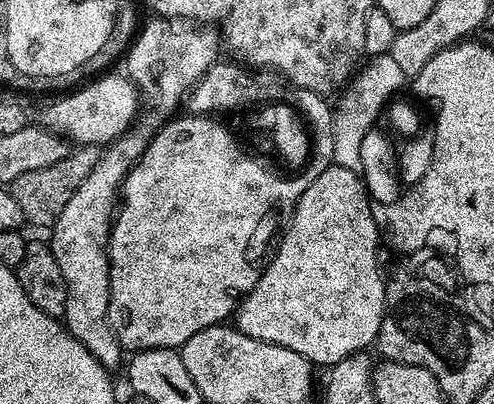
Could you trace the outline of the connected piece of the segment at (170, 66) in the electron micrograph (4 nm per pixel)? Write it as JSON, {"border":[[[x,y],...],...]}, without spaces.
{"border":[[[157,16],[151,19],[147,26],[145,23],[137,31],[124,58],[125,73],[138,90],[145,109],[147,106],[150,111],[147,114],[145,111],[122,137],[109,143],[99,153],[96,168],[92,168],[88,180],[76,188],[72,200],[64,204],[64,212],[60,212],[48,237],[50,251],[56,256],[56,264],[60,264],[60,273],[64,276],[64,288],[68,288],[64,325],[107,368],[121,367],[124,355],[124,347],[118,343],[108,324],[110,228],[120,202],[122,181],[138,163],[159,127],[177,111],[174,109],[181,102],[183,105],[184,99],[201,82],[208,68],[220,58],[220,34],[217,29],[195,28]]]}

